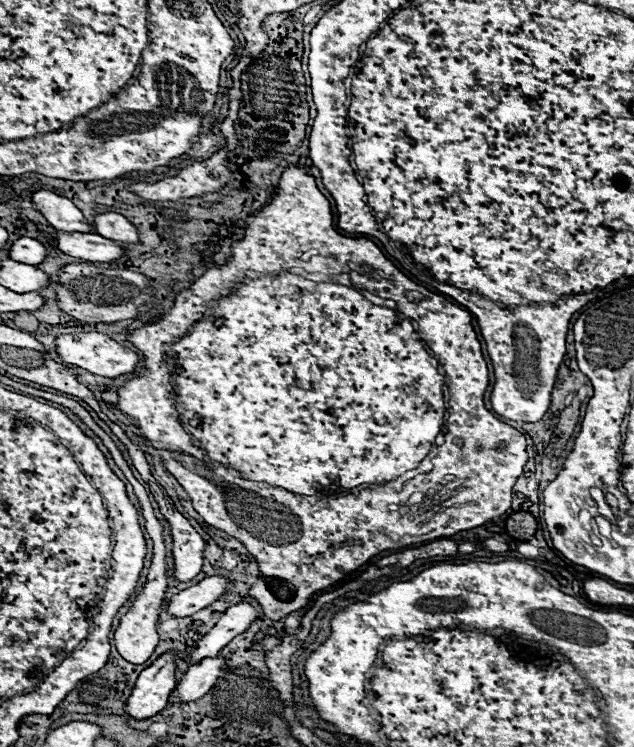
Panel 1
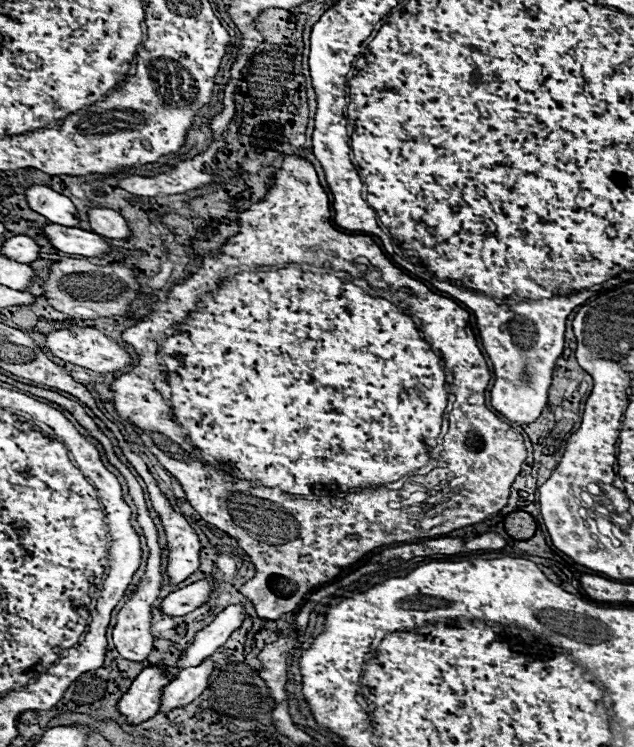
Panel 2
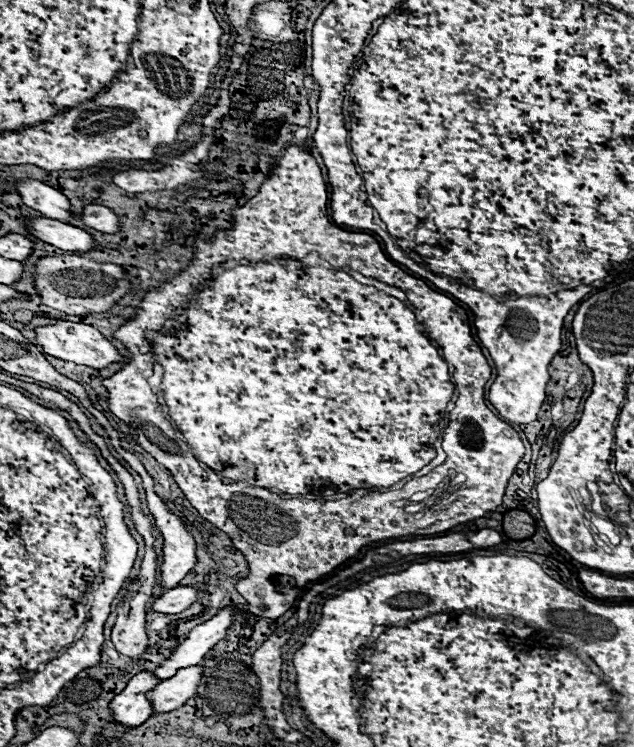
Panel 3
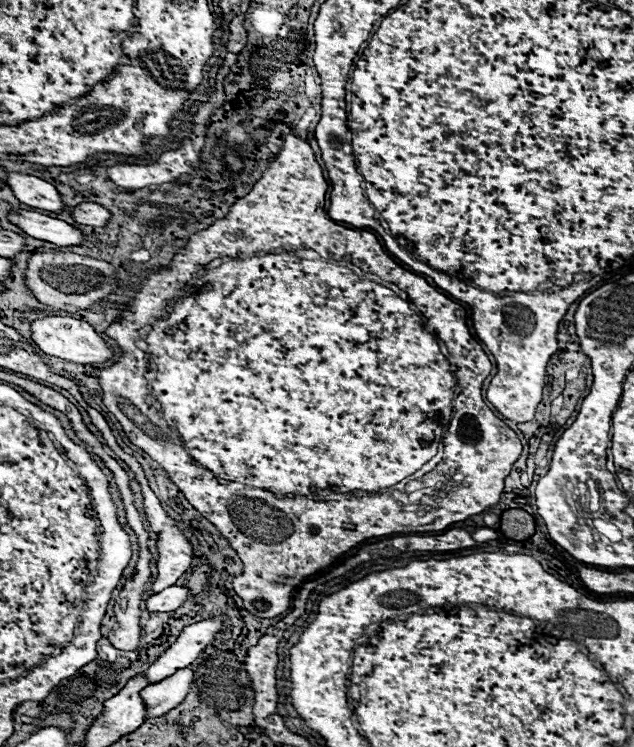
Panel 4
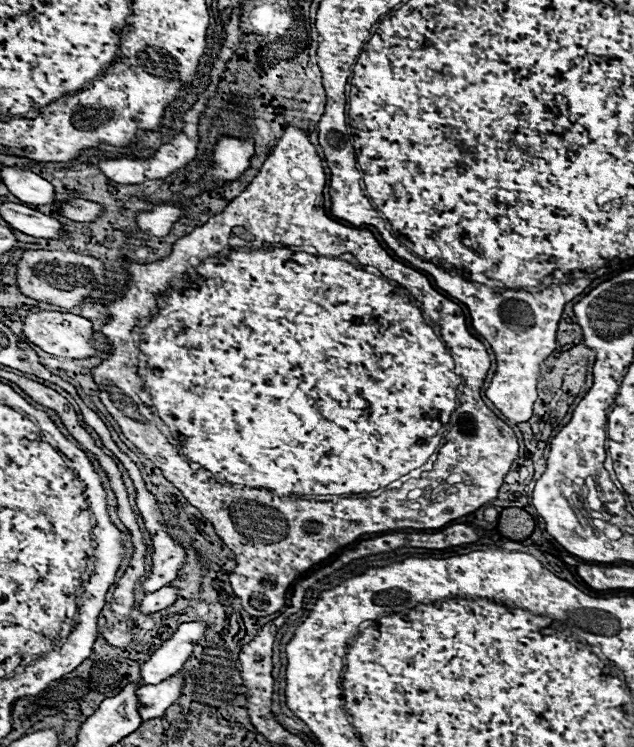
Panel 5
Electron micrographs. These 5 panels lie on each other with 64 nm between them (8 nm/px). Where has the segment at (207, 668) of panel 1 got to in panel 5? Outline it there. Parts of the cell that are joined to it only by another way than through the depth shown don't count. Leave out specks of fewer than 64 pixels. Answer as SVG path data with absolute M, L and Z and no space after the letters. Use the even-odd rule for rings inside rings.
M176 674L158 684L144 684L138 688L136 696L140 700L142 720L152 720L164 716L164 712L180 698L184 676Z

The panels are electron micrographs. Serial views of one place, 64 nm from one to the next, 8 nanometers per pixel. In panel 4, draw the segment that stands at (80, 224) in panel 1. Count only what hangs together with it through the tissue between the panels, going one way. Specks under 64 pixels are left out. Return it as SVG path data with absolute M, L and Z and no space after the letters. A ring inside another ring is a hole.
M10 172L8 174L8 186L12 188L14 196L32 206L32 208L40 208L40 210L48 210L48 212L60 212L62 208L66 208L60 200L58 190L32 174L20 174L20 172Z

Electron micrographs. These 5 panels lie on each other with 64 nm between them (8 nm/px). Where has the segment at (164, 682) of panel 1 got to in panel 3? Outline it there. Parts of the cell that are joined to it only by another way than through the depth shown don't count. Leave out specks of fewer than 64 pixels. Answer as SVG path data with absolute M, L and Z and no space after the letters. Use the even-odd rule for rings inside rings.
M140 672L132 676L124 692L114 696L114 700L110 702L114 722L126 728L144 724L152 716L152 706L146 700L146 692L152 690L158 682L160 680L154 678L152 672Z

